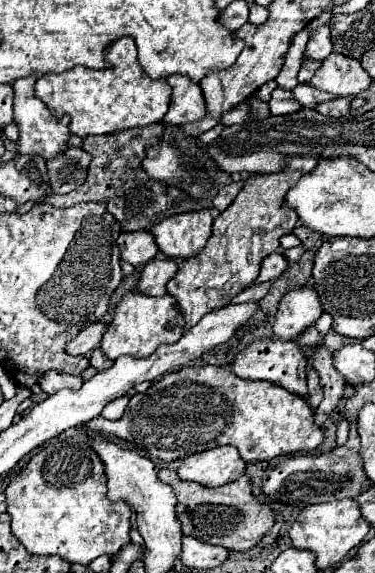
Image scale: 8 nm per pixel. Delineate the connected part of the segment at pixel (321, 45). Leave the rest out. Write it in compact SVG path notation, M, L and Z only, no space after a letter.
M321 25L321 27L317 27L317 31L311 33L307 49L305 49L305 57L323 61L331 51L333 51L331 29L329 29L329 25Z

